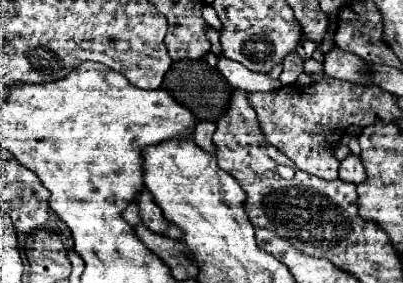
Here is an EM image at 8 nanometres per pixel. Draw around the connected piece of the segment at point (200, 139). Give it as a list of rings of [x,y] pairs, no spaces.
[[[199,122],[195,128],[195,136],[193,136],[195,144],[211,156],[215,156],[215,144],[211,142],[213,132],[215,132],[215,122]]]

